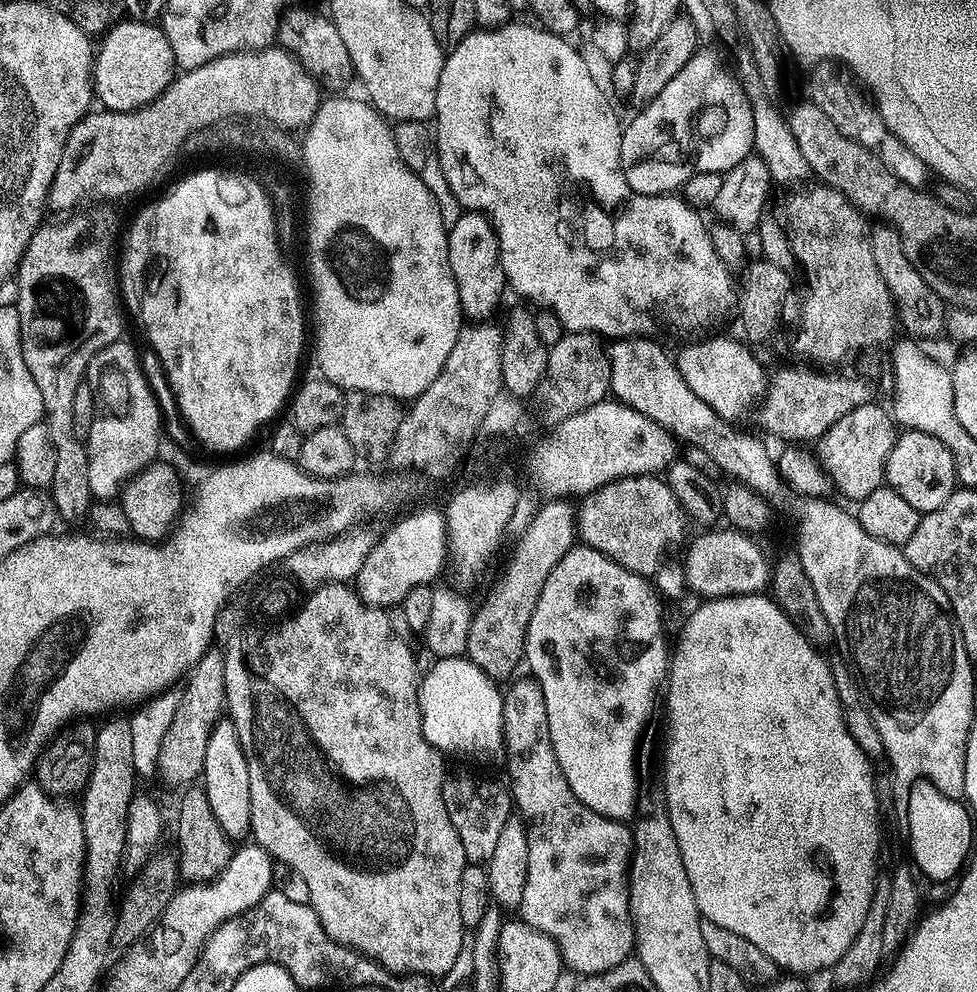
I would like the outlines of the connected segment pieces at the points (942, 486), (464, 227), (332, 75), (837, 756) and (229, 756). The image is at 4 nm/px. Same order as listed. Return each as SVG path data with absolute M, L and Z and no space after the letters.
M909 430L897 435L894 450L886 462L884 478L887 487L902 494L902 498L906 498L906 502L921 514L938 510L958 487L950 450L930 434Z
M461 211L458 222L448 229L448 257L450 270L454 274L454 282L458 286L458 298L465 317L472 322L485 321L492 311L500 304L500 295L506 292L504 271L500 265L500 247L494 226L489 222L483 212Z
M299 6L285 8L277 22L275 43L296 57L325 89L344 90L347 89L344 87L354 80L350 53L346 50L338 30L335 29L334 22L323 11L315 12L312 8L299 8Z
M753 594L751 596L717 596L703 601L701 608L696 608L688 616L688 621L684 624L684 629L680 632L676 644L674 640L674 651L670 656L670 667L666 677L666 688L668 684L668 714L672 724L670 738L668 740L668 750L664 754L664 796L662 803L667 808L670 824L674 830L674 838L678 838L678 850L682 850L682 862L686 866L686 878L690 878L690 890L694 890L694 902L698 906L701 917L717 926L722 926L722 930L730 930L733 934L739 934L741 938L746 938L746 942L751 942L776 963L777 969L788 974L809 974L808 972L820 972L831 970L842 958L850 944L854 942L858 932L862 929L862 924L866 919L866 912L870 909L871 899L874 898L875 882L878 875L876 869L876 859L880 856L880 842L882 835L880 832L880 820L878 802L876 801L875 782L877 773L872 772L873 761L868 759L862 750L858 750L858 742L850 738L850 730L846 730L844 721L844 711L838 698L838 690L834 686L834 678L828 669L828 661L822 655L821 649L802 634L802 630L794 621L787 616L783 610L776 605L775 599L768 594Z
M230 718L216 721L210 730L210 742L206 742L206 762L202 773L202 787L206 790L206 798L210 798L210 808L214 810L214 818L225 833L233 838L249 835L252 819L250 818L250 766L246 766L246 754L242 750L242 742L238 738L238 726Z

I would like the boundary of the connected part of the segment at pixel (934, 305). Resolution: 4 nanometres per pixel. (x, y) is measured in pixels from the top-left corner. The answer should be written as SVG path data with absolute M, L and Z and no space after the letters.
M876 222L872 224L870 234L870 247L874 254L874 263L886 281L886 286L890 290L892 300L896 303L898 320L901 325L908 327L911 337L936 336L945 331L944 318L946 315L946 305L940 296L926 286L926 278L918 274L914 262L906 258L902 250L902 238L898 230L887 222Z

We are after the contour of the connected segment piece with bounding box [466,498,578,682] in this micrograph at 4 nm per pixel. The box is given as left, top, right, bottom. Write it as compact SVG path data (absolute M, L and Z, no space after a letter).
M552 498L549 504L541 503L532 516L531 523L521 535L522 539L515 552L514 558L508 564L508 573L501 580L500 585L489 596L484 606L477 609L472 617L472 625L469 628L469 642L467 648L467 659L473 660L491 680L503 682L507 676L517 675L516 667L521 667L524 660L524 643L530 626L530 618L534 614L534 606L542 594L542 586L546 586L546 578L550 578L550 570L562 562L566 555L578 540L578 512L573 501L568 498Z

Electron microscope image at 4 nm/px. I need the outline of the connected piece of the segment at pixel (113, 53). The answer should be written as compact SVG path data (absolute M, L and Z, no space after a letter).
M121 19L103 33L104 40L94 52L92 86L94 96L109 112L129 112L149 104L172 85L178 75L174 50L164 36L163 27L155 23Z

